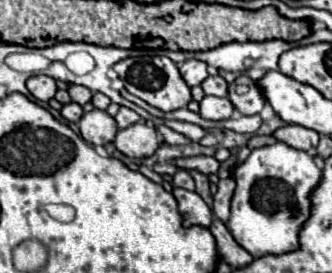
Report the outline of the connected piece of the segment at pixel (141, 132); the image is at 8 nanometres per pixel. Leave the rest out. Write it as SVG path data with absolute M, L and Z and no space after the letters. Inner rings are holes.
M136 122L124 130L118 130L114 146L128 158L146 158L158 150L160 140L152 126L146 126L146 122Z

